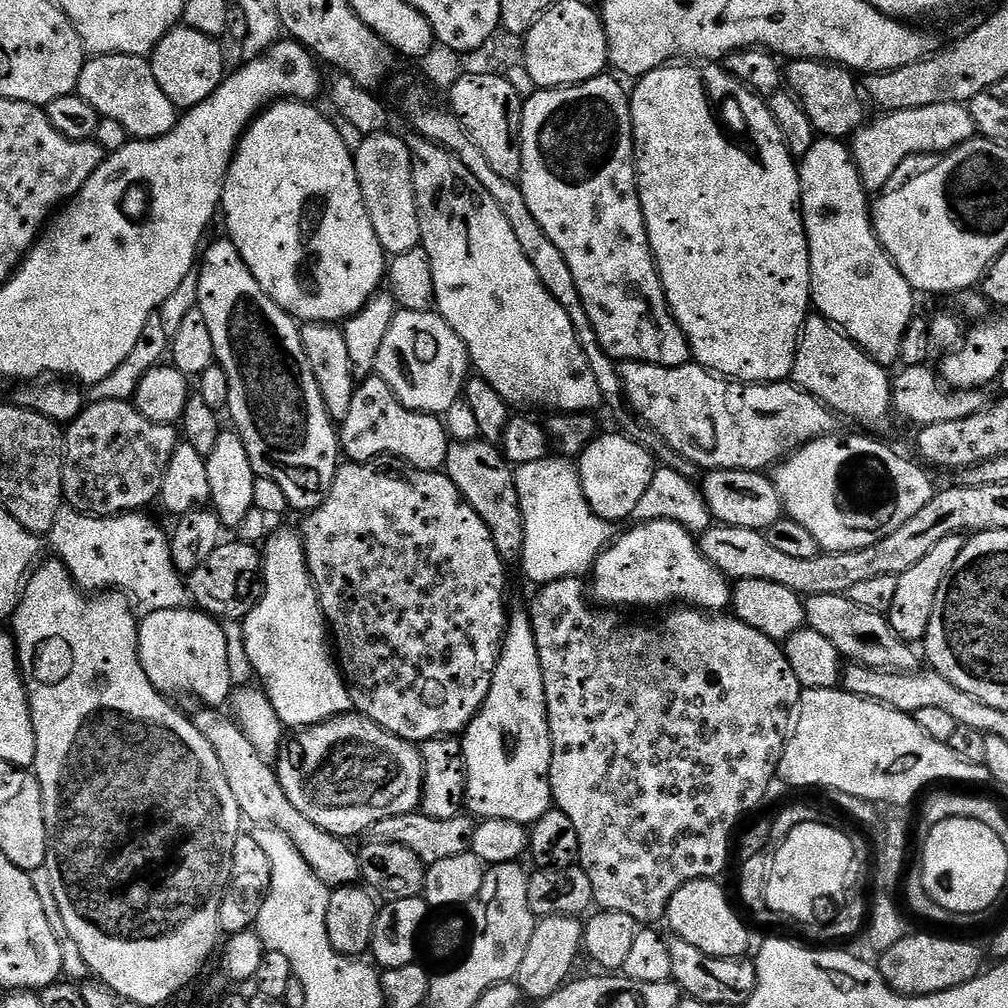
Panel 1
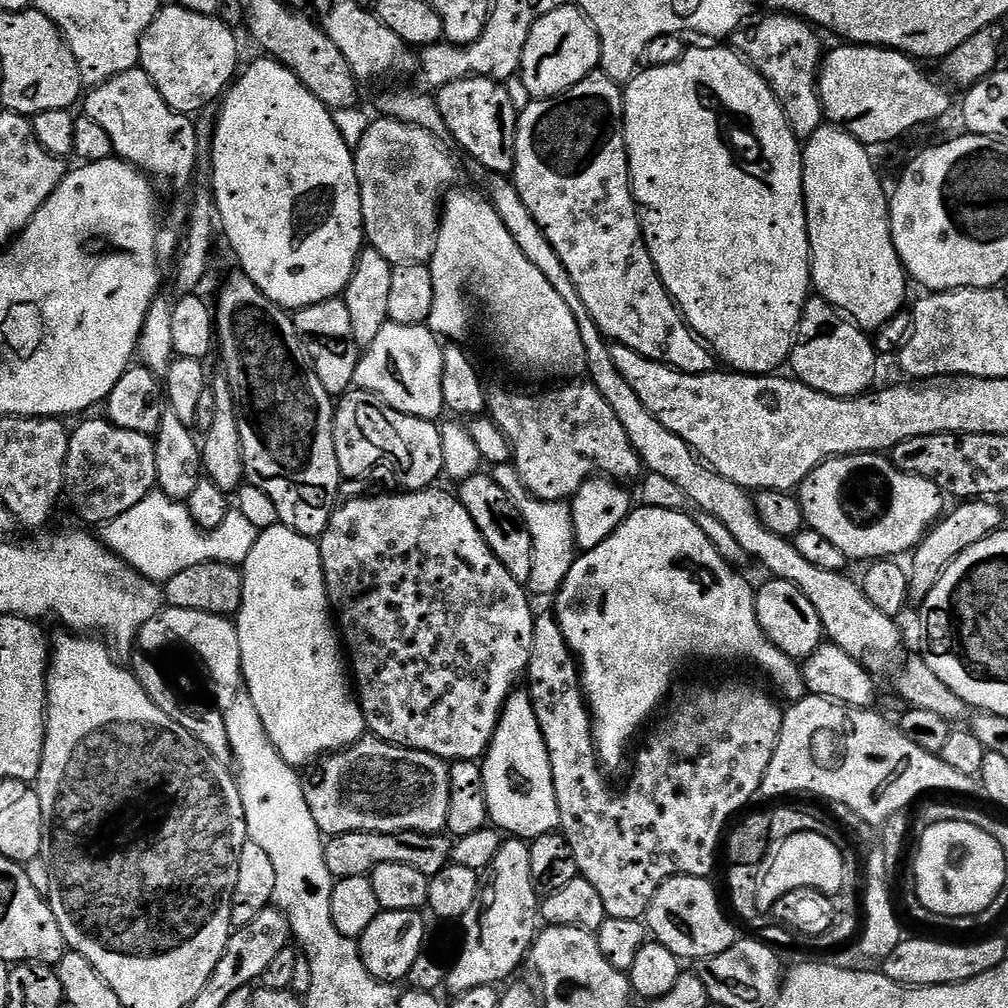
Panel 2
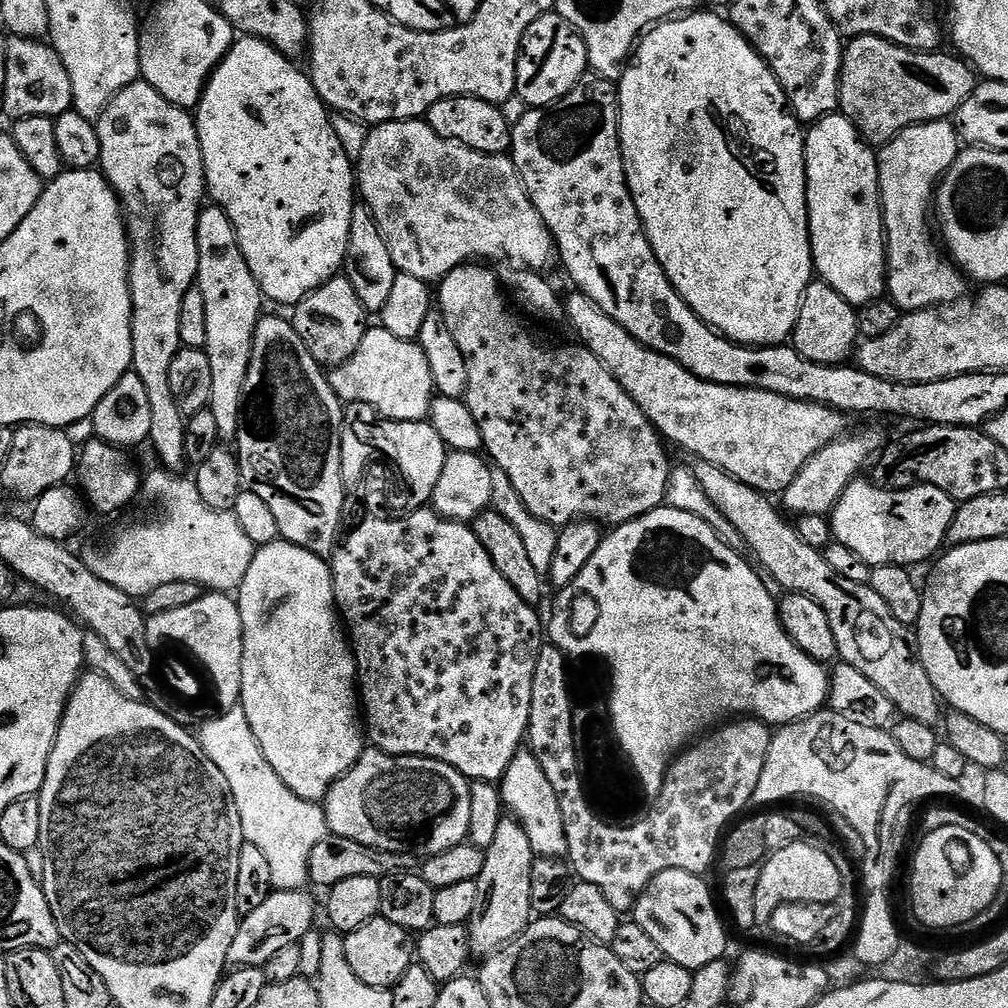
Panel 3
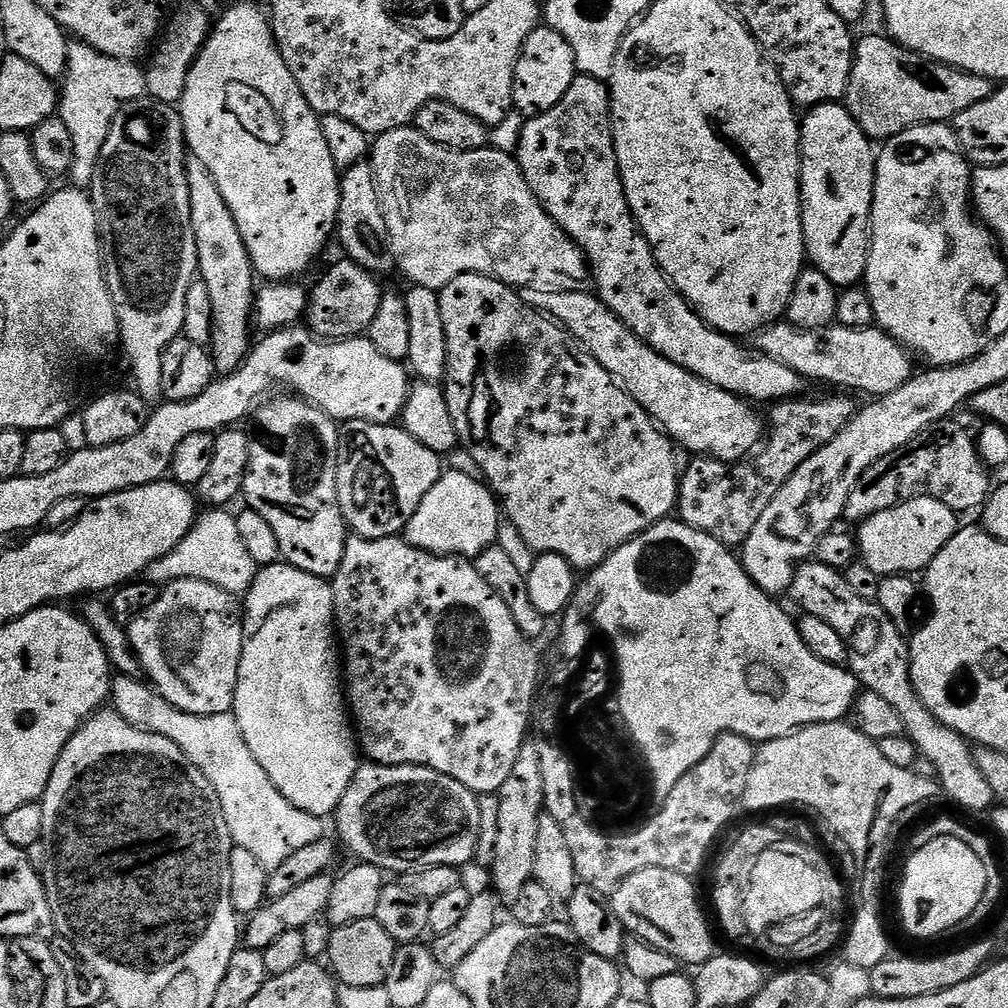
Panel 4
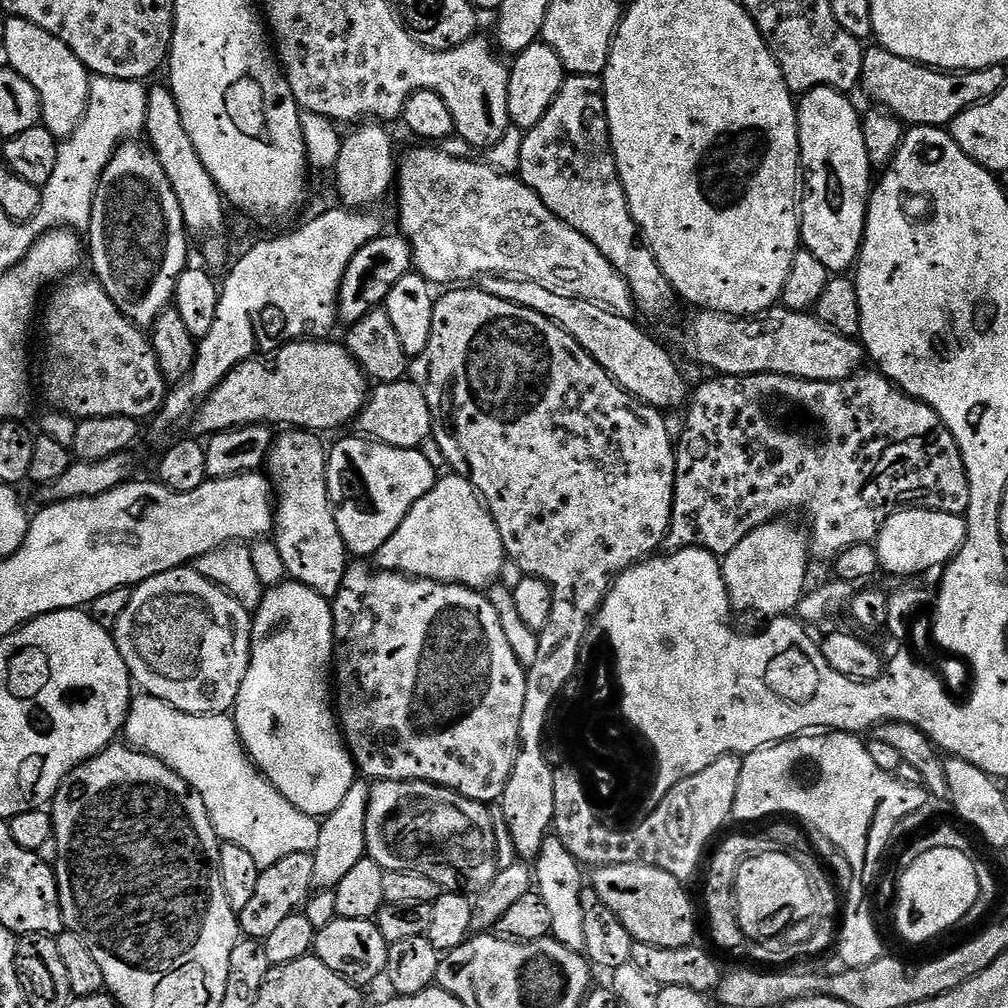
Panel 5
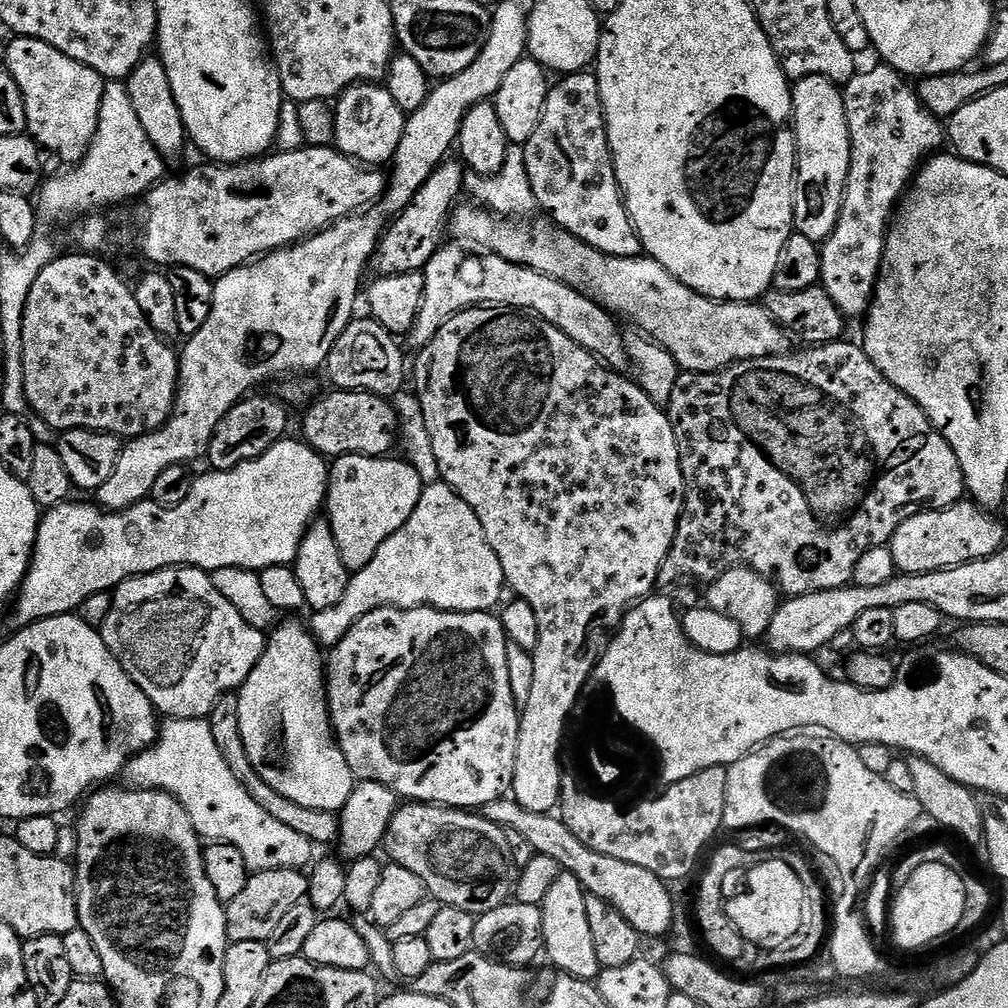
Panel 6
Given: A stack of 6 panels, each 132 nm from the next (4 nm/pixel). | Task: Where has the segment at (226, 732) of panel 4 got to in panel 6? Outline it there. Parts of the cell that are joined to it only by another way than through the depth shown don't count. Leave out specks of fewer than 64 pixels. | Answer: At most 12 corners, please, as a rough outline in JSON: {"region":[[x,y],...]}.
{"region":[[165,719],[130,788],[173,796],[249,873],[304,870],[310,841],[226,766],[207,719]]}

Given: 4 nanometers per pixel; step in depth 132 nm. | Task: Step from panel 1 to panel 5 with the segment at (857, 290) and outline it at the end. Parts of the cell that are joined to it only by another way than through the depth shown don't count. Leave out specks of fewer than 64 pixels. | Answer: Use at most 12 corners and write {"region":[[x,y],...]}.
{"region":[[837,88],[796,110],[803,247],[832,274],[860,259],[874,169]]}

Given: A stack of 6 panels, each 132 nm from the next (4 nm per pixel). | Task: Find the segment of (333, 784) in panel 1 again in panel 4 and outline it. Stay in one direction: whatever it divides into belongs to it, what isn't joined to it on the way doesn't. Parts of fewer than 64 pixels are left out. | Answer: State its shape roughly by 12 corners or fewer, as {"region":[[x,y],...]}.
{"region":[[361,763],[335,835],[388,874],[475,861],[477,793]]}

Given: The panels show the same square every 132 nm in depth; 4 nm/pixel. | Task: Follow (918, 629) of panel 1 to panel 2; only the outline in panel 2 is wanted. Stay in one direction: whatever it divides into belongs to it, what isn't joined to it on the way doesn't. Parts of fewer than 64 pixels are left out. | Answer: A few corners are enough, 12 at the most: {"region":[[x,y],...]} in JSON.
{"region":[[988,498],[957,503],[911,553],[908,599],[923,605],[970,546],[999,533]]}

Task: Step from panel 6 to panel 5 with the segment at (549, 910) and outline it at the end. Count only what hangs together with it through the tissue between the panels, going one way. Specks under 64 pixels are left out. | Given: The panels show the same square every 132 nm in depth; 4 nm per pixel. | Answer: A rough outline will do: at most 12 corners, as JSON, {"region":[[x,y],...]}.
{"region":[[554,834],[534,861],[551,939],[583,953],[582,865]]}

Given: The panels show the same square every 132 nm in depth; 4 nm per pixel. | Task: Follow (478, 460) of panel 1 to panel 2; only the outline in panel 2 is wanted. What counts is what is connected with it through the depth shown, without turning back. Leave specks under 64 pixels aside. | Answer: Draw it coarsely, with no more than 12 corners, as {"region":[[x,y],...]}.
{"region":[[491,474],[459,481],[486,546],[522,585],[534,542]]}

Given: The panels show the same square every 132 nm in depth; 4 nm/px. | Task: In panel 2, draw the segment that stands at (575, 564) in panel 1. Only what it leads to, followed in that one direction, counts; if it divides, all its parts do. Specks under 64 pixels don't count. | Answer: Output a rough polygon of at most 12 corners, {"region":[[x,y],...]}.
{"region":[[511,462],[490,474],[534,542],[527,591],[555,597],[578,559],[571,507],[540,500]]}

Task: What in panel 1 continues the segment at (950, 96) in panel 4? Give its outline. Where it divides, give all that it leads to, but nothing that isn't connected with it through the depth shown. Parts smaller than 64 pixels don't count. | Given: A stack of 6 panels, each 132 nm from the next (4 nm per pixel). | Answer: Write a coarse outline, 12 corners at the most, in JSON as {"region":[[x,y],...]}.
{"region":[[792,60],[786,87],[821,137],[864,127],[857,77],[827,60]]}

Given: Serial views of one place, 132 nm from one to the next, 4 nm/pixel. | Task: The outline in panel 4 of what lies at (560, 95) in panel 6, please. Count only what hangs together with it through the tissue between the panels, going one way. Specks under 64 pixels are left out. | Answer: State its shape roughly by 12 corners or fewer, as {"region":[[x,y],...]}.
{"region":[[609,85],[525,123],[530,190],[595,295],[682,370],[757,405],[804,377],[711,328],[632,217]]}

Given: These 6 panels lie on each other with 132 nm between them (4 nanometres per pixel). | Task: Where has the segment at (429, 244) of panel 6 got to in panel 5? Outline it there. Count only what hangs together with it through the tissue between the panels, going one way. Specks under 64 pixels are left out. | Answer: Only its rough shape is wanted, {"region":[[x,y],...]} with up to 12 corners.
{"region":[[382,234],[346,266],[338,316],[357,324],[413,271],[403,235]]}

